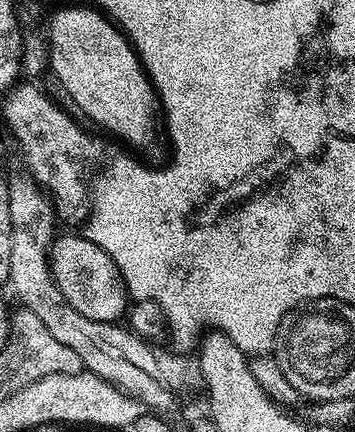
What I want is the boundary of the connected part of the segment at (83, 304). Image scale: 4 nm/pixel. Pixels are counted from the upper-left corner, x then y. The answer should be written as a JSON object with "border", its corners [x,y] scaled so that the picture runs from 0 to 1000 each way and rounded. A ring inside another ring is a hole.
{"border":[[[163,539],[138,574],[138,618],[166,676],[177,676],[177,694],[189,694],[211,722],[234,722],[245,741],[330,745],[355,734],[369,692],[341,646],[341,623],[310,588],[290,583],[290,574],[239,549],[237,539]]]}

